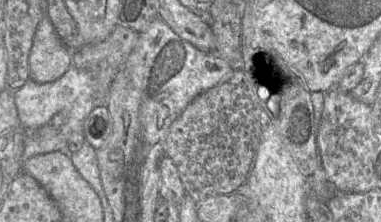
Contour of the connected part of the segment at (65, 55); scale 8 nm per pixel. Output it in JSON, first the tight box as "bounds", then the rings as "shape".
{"bounds":[29,16,72,83],"shape":[[[45,16],[38,25],[29,54],[30,78],[38,83],[53,82],[72,65],[72,52]]]}

